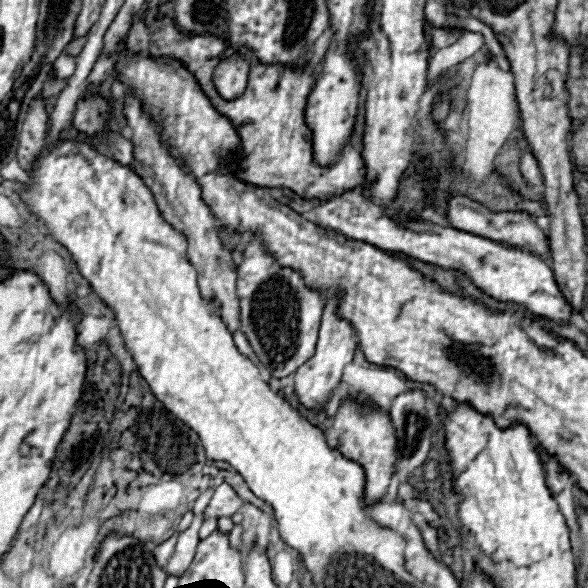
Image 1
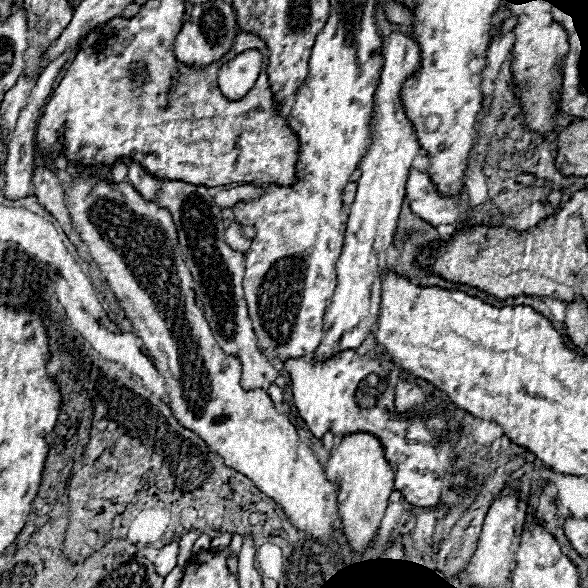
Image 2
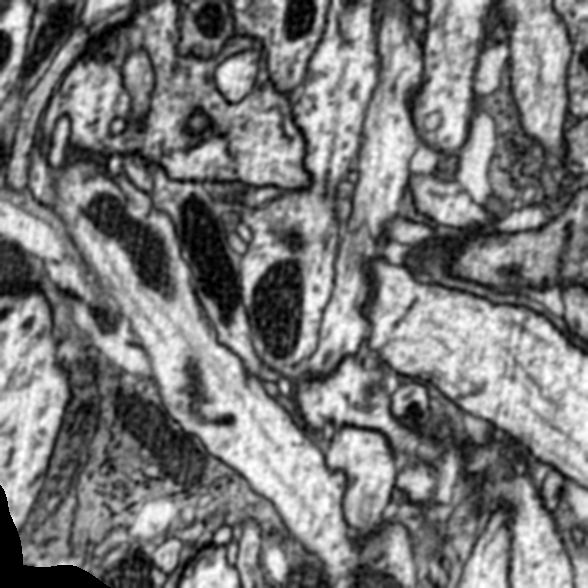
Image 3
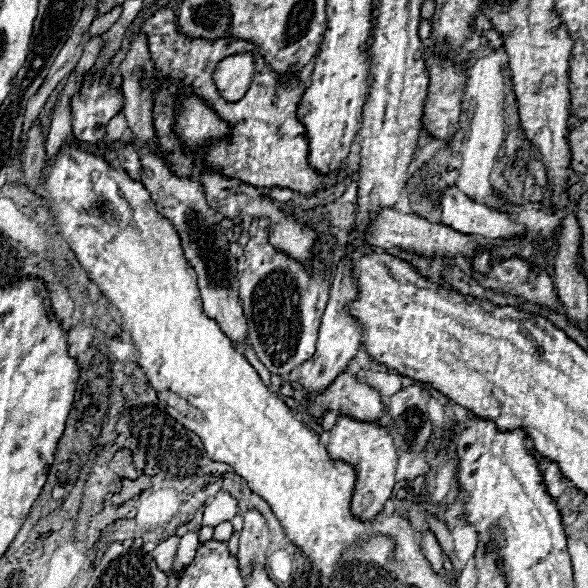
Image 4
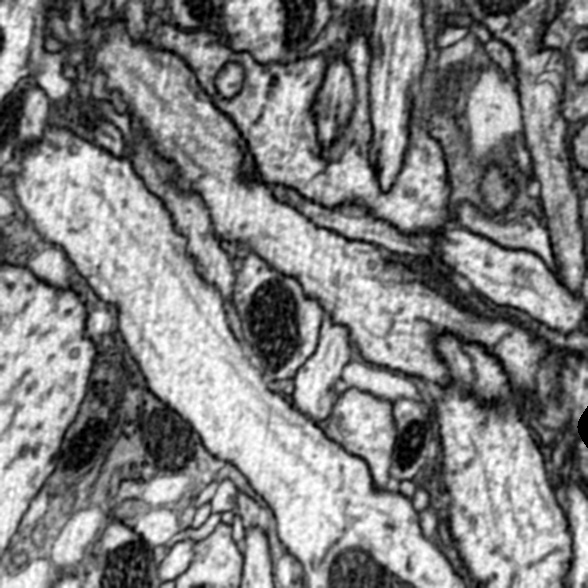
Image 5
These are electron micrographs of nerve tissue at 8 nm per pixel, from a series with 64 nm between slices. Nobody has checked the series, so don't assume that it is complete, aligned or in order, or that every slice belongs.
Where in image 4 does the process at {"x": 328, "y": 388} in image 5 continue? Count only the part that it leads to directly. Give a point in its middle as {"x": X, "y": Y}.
{"x": 340, "y": 335}

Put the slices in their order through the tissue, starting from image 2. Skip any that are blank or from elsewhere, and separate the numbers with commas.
2, 3, 4, 1, 5

